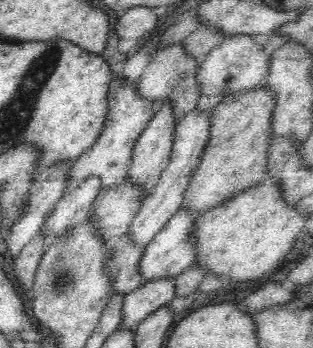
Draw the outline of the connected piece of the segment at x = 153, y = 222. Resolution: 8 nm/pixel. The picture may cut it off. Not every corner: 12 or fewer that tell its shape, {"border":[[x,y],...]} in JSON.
{"border":[[198,109],[176,123],[169,163],[128,226],[150,244],[180,209],[212,128]]}

